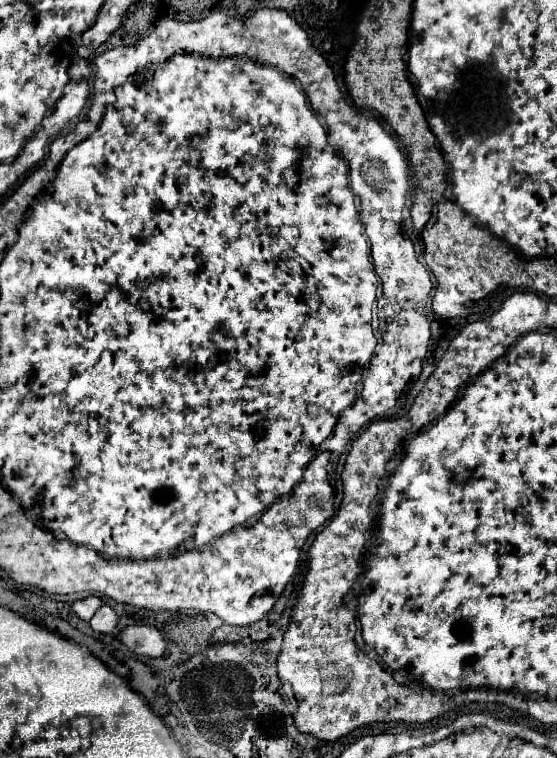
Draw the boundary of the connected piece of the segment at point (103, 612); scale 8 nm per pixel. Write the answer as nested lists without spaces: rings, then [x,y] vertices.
[[[101,605],[97,615],[91,619],[91,629],[97,633],[115,633],[117,631],[117,615],[111,607]]]

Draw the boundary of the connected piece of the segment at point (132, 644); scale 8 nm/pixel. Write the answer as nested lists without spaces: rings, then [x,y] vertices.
[[[129,625],[119,633],[123,645],[135,655],[161,657],[165,651],[163,635],[153,625]]]

